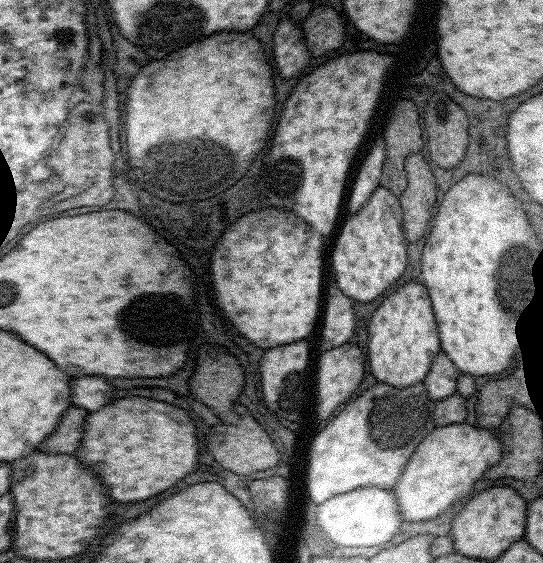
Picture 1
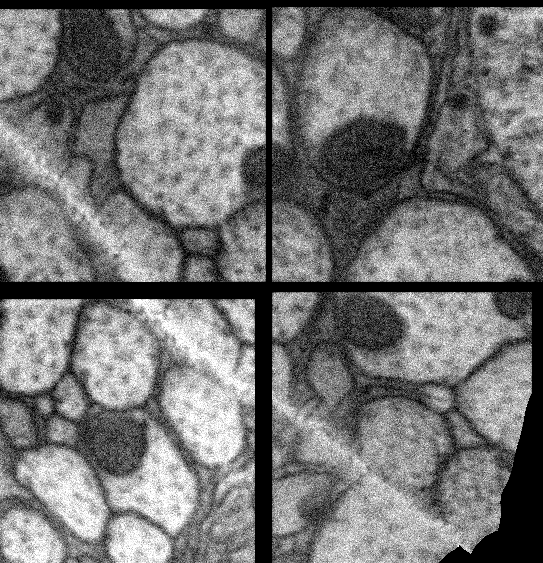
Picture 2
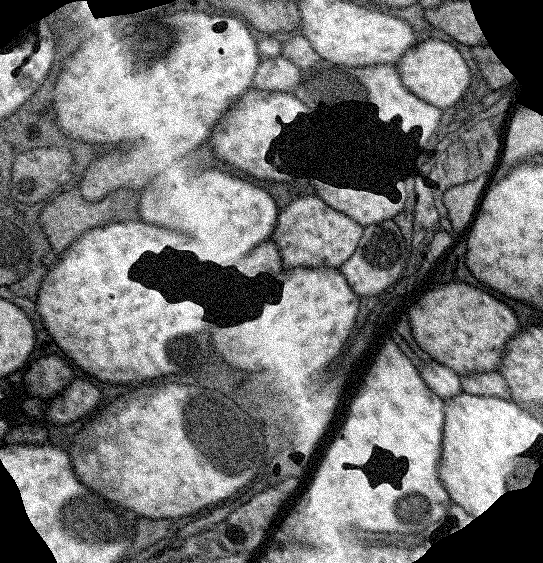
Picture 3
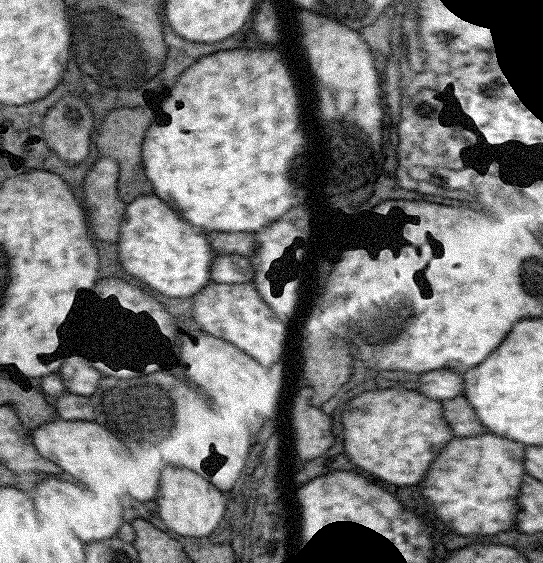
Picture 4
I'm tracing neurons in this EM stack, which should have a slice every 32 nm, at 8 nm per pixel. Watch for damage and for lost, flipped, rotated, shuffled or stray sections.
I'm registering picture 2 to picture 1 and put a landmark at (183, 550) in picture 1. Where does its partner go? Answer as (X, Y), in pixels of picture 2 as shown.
(398, 542)

